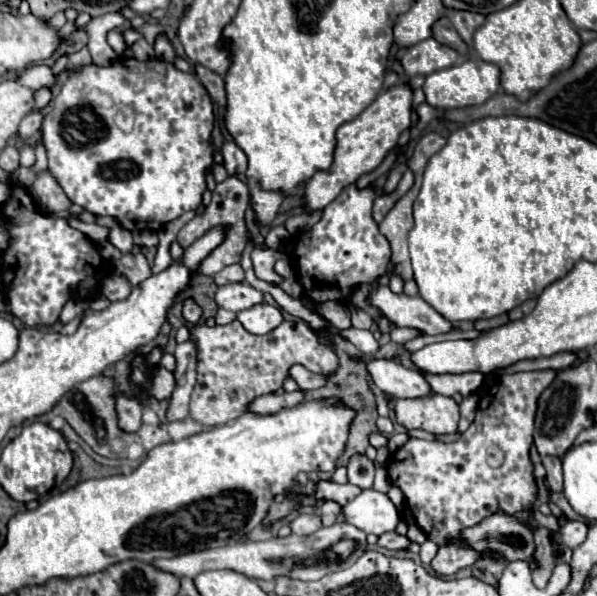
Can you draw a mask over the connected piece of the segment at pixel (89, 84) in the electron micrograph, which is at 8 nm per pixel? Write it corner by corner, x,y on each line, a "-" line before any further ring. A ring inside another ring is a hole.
122,57
122,59
116,59
108,67
84,65
82,71
78,71
76,75
70,75
64,81
64,85
60,87
60,93
54,97
52,111
44,117
44,123
42,123
42,143
44,143
46,153
48,153
48,171
52,173
52,177
58,181
58,185
62,187
62,191
66,193
66,197
72,203
84,207
86,211
90,211
94,215
110,215
110,217
114,217
128,231
136,231
136,229
158,231
164,223
180,217
182,213
186,213
190,209
196,209
202,203
202,193
206,189
206,169
212,165
212,147
210,147
212,127
214,127
214,113
212,113
210,95
202,87
202,83
196,79
194,73
182,73
172,63
166,63
166,61
160,61
160,59
136,61
132,57
130,59
-
106,97
110,97
112,105
106,105
-
118,111
122,111
128,117
134,117
134,127
132,127
130,133
124,133
122,129
116,127
114,115

